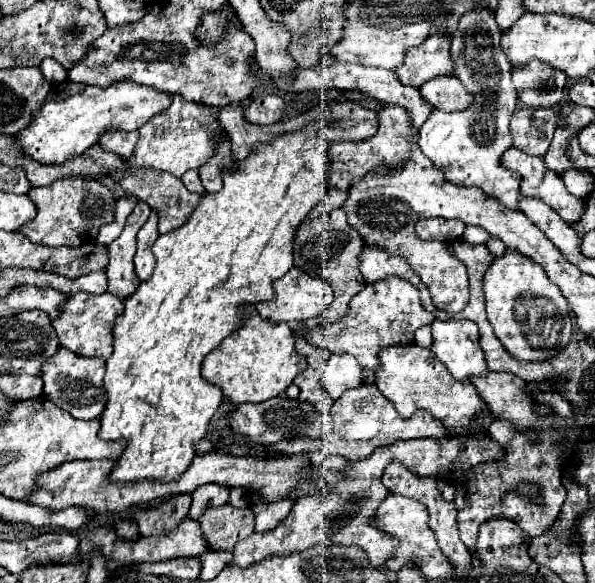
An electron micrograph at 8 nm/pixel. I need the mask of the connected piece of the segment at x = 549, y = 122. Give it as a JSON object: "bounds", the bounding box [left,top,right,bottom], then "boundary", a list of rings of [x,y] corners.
{"bounds":[510,108,556,156],"boundary":[[[520,108],[510,120],[514,148],[528,156],[544,156],[556,128],[554,108]]]}

